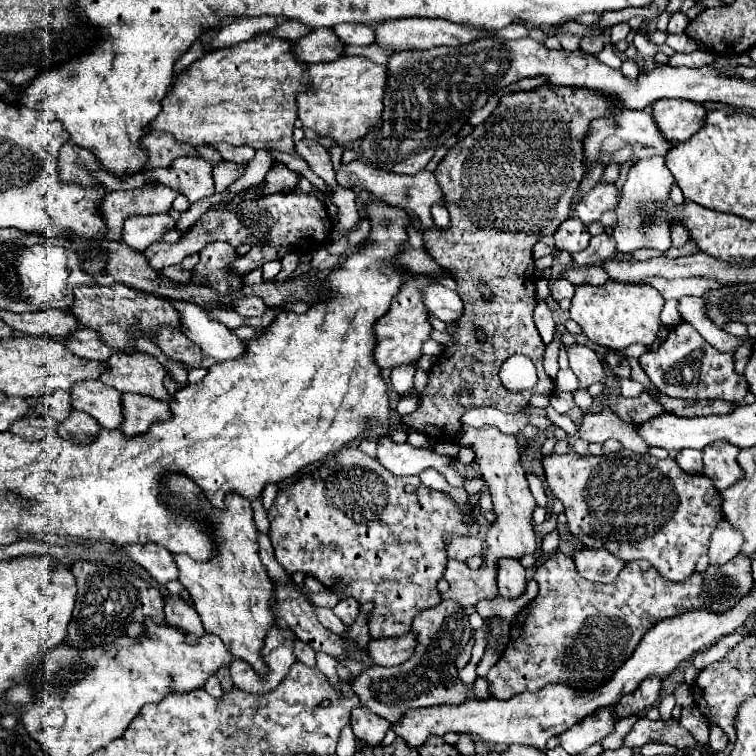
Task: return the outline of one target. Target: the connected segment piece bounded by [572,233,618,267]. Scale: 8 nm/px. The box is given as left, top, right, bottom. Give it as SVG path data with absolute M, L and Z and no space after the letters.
M602 233L602 235L596 235L590 239L590 245L580 251L580 253L574 253L574 263L576 265L596 265L600 261L606 261L606 259L612 259L614 255L618 253L618 249L614 249L614 237L608 235L608 233Z

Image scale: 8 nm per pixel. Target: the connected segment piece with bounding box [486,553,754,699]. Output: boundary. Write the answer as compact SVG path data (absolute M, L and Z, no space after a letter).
M554 553L546 561L542 561L542 565L534 573L534 579L540 585L540 593L512 621L510 643L500 661L486 675L492 695L498 699L510 699L524 691L536 693L538 689L554 683L570 685L578 691L594 691L598 689L598 685L604 685L614 675L614 669L618 669L626 659L632 657L636 645L640 643L644 633L652 625L656 625L656 621L682 615L690 609L710 609L714 613L726 611L750 591L750 585L754 581L750 559L736 555L724 565L708 565L704 575L694 573L682 583L664 579L648 561L630 561L612 583L590 583L576 573L572 557L564 553Z

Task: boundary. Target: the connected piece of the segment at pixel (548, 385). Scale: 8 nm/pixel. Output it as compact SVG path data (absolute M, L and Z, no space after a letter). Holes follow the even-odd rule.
M542 85L534 91L508 93L502 97L498 109L474 129L472 135L458 141L448 155L440 161L436 169L438 185L446 197L446 209L450 213L450 225L446 229L430 227L424 231L424 243L428 253L448 269L458 285L458 295L464 301L464 315L456 323L454 337L456 345L448 347L450 357L440 357L436 367L430 371L430 381L426 391L420 397L420 407L402 417L402 423L410 429L418 429L430 437L430 429L440 429L438 437L442 441L456 441L462 431L460 417L464 411L474 407L496 407L506 413L518 413L528 405L528 399L534 393L554 395L554 381L546 375L542 367L544 343L532 321L532 311L536 303L534 291L534 257L532 247L544 233L554 233L562 221L568 219L572 197L578 193L578 185L584 177L584 155L582 139L586 137L588 123L592 119L604 117L610 113L612 101L592 93L588 89L566 89L556 85ZM480 287L488 287L492 297L484 297ZM478 329L484 333L484 339L478 339ZM510 355L528 355L538 369L538 385L532 391L510 393L498 379L498 369L504 359Z

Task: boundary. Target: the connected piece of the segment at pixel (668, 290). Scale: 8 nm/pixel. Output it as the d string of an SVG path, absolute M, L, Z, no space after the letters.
M648 277L648 279L642 279L642 283L652 285L654 289L658 289L664 299L680 299L684 295L702 297L706 291L720 287L716 281L710 281L710 279L678 279L678 281L668 281L668 279L662 279L662 277Z

